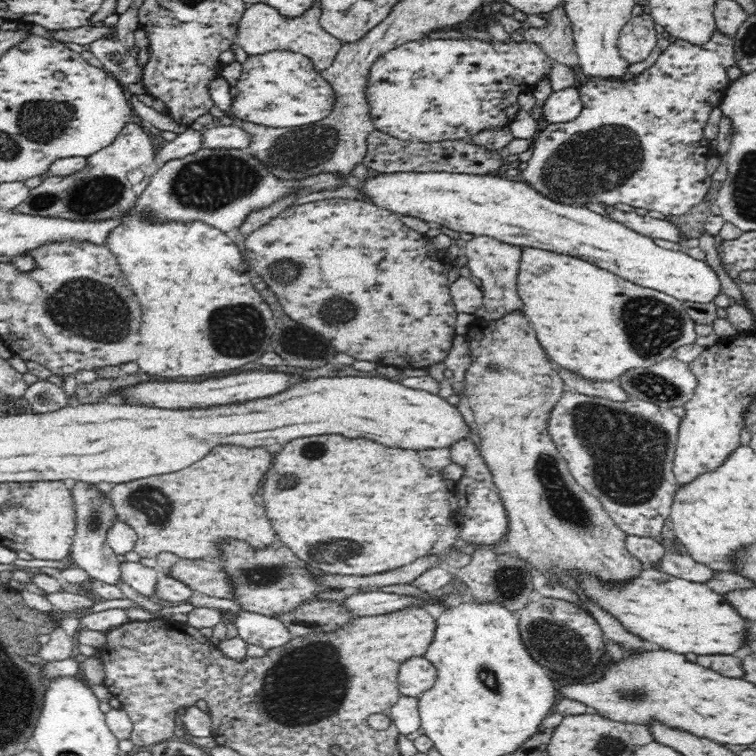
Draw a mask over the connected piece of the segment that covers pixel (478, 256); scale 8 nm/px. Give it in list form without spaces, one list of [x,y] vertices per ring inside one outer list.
[[[475,236],[471,240],[466,241],[462,254],[468,259],[467,266],[472,276],[482,281],[481,292],[483,293],[483,304],[475,314],[476,318],[493,321],[507,316],[510,312],[523,311],[523,303],[517,294],[517,277],[522,249],[523,247],[512,246],[489,236]]]

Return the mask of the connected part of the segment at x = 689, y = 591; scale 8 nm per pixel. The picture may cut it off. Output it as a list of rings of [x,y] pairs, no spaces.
[[[645,568],[640,576],[632,579],[629,583],[623,585],[602,585],[600,579],[590,575],[584,575],[581,578],[581,587],[585,593],[595,600],[612,616],[615,616],[628,632],[658,644],[664,650],[678,652],[678,654],[734,654],[736,650],[744,648],[744,642],[747,640],[748,620],[742,618],[732,604],[728,604],[725,595],[718,594],[712,590],[706,583],[699,583],[681,579],[662,572],[658,569]]]

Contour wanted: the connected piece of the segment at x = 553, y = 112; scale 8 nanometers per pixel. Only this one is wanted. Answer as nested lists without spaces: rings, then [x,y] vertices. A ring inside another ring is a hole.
[[[578,87],[556,90],[550,94],[543,105],[544,124],[570,122],[578,118],[583,102]]]

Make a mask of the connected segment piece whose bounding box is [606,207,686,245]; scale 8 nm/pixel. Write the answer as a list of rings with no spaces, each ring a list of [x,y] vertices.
[[[606,207],[608,214],[614,220],[626,225],[634,232],[652,238],[662,238],[681,245],[686,238],[681,234],[679,228],[665,219],[651,218],[649,215],[641,216],[632,209],[622,207]]]

